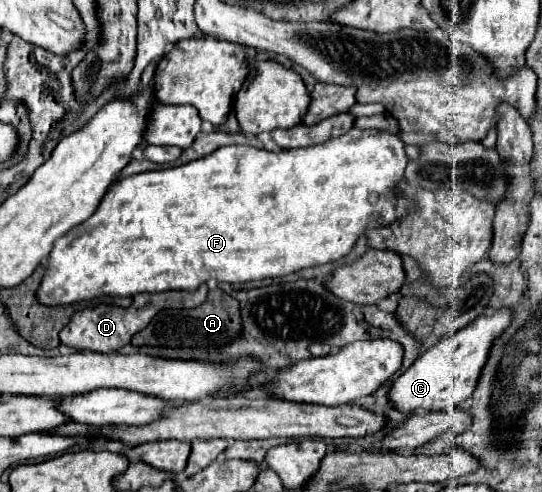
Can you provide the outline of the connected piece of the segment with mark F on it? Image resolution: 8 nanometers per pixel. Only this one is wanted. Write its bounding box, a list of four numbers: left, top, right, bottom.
[39,127,419,305]

